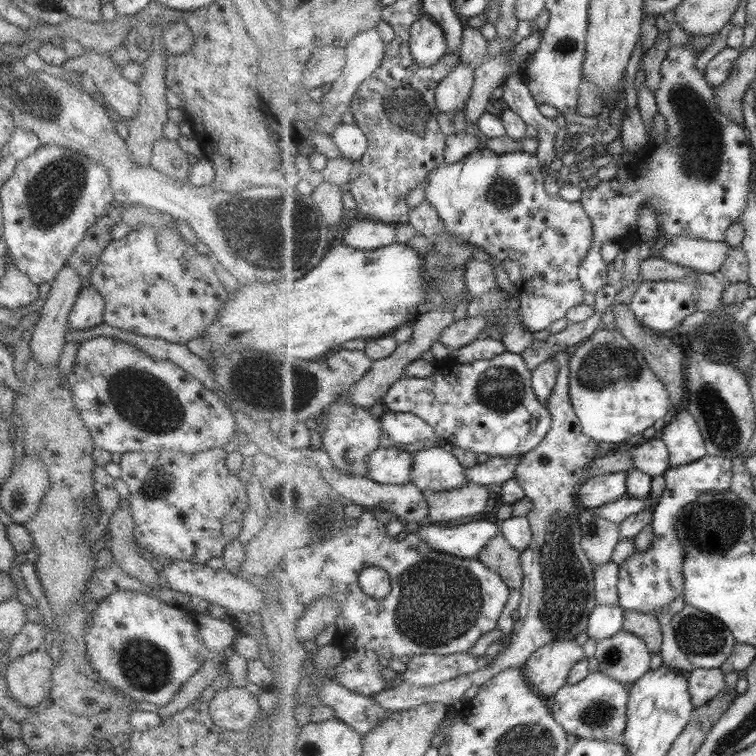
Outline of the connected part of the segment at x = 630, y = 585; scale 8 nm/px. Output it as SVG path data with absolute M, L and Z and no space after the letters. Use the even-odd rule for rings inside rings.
M707 456L698 462L678 468L670 468L664 474L666 489L654 508L655 519L652 530L655 532L653 545L647 551L637 550L622 566L619 572L619 603L627 610L637 610L645 614L661 614L663 608L685 594L683 543L677 533L677 516L683 508L697 501L709 492L723 493L731 490L734 482L734 463L731 459Z

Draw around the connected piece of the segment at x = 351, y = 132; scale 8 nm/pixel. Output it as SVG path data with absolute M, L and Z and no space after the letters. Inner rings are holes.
M356 122L341 123L331 138L341 154L352 160L361 160L369 148L368 136Z

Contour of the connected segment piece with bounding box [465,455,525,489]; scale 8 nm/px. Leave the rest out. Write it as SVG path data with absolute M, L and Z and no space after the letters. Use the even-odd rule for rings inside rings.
M513 456L510 458L491 457L483 464L477 464L472 468L465 469L465 474L467 474L469 481L497 489L505 482L514 479L524 456Z

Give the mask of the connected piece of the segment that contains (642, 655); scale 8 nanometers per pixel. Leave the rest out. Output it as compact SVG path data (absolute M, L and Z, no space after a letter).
M623 630L599 641L594 657L599 671L629 686L652 670L651 651L647 643L631 631Z

